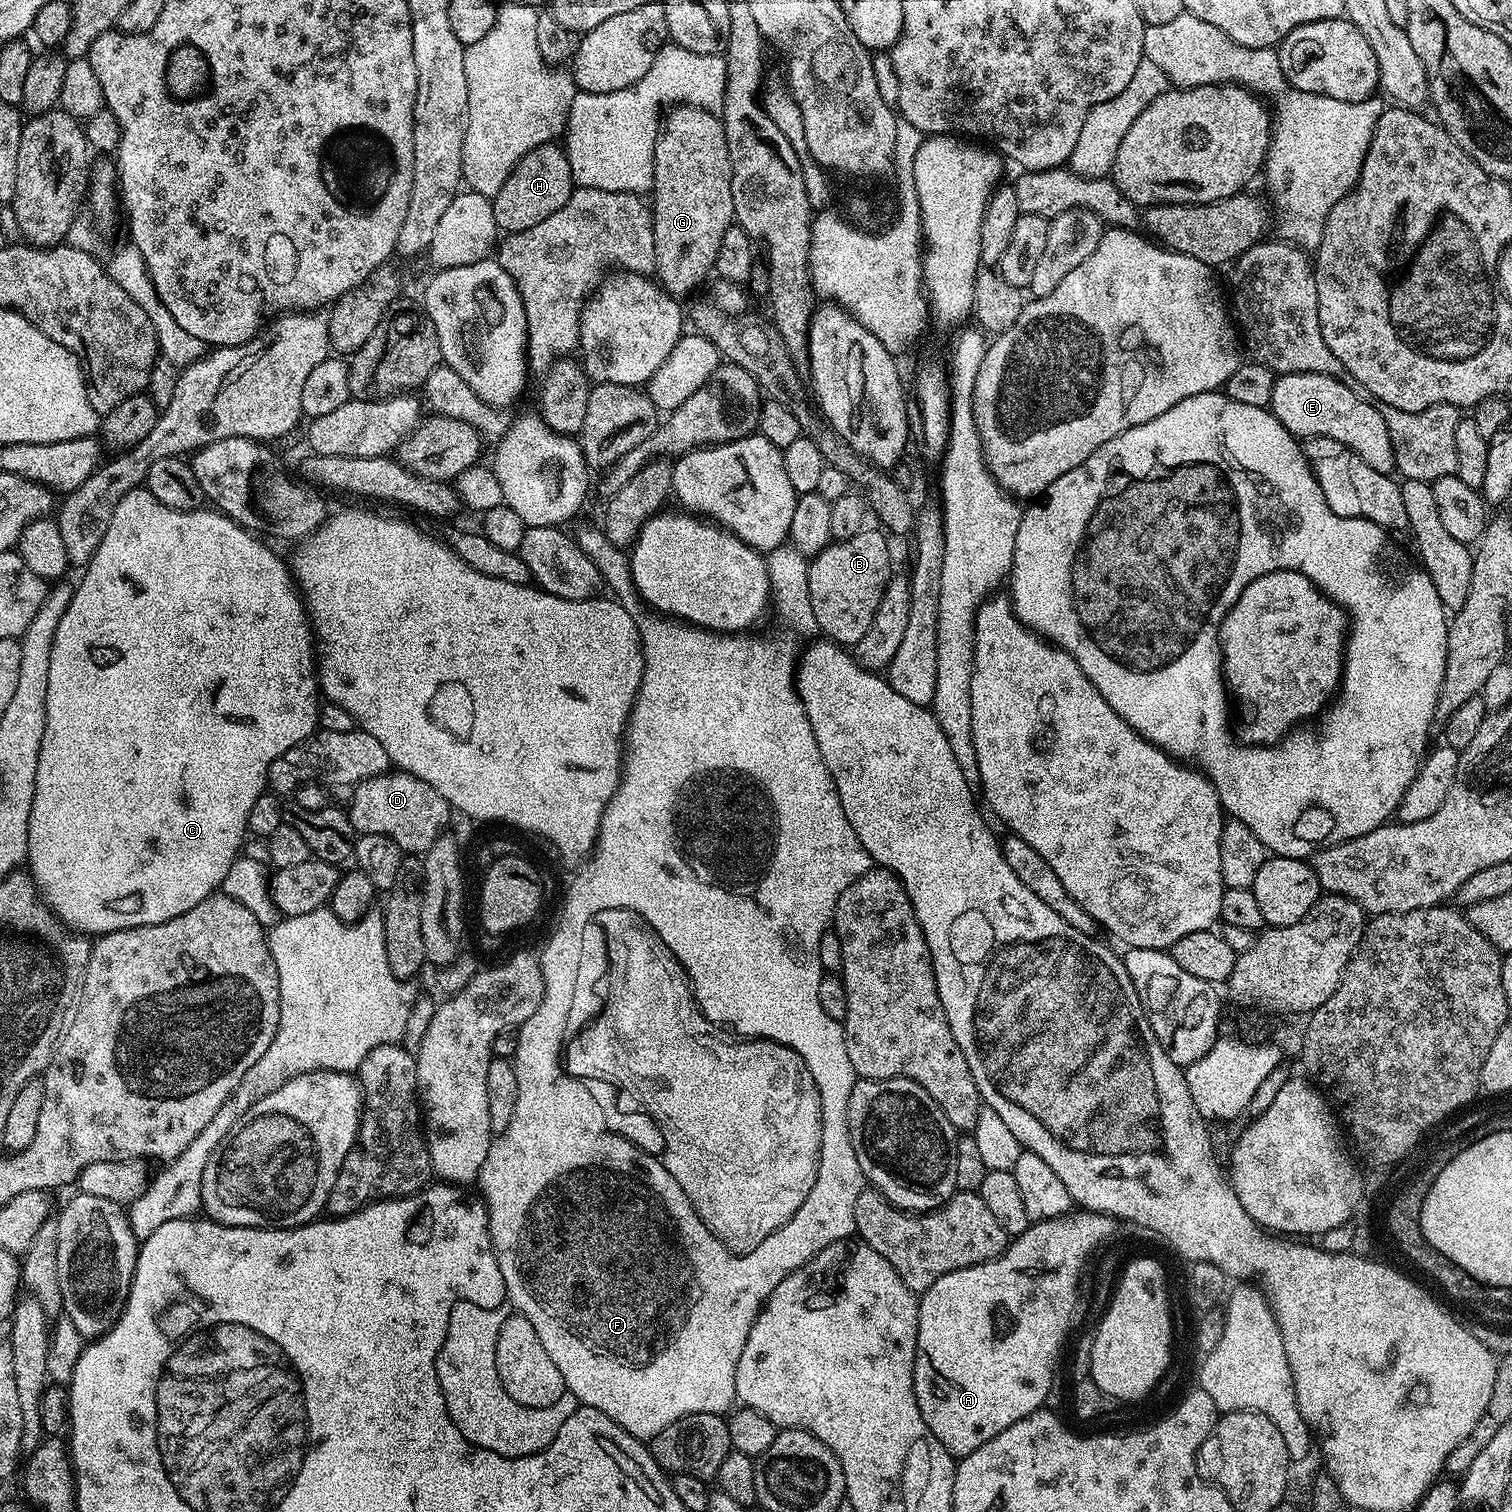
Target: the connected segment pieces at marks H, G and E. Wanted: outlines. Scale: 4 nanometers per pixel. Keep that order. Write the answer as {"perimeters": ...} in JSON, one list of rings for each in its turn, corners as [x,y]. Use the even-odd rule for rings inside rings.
{"perimeters":[[[[559,143],[543,144],[530,150],[526,158],[516,163],[502,190],[498,190],[498,194],[491,197],[497,229],[507,234],[518,230],[530,230],[530,226],[538,226],[538,222],[543,222],[545,218],[550,218],[550,214],[566,206],[573,187],[570,162]]],[[[676,106],[663,117],[654,146],[650,211],[656,255],[655,279],[669,296],[685,298],[684,296],[690,295],[704,279],[703,284],[709,279],[716,266],[722,234],[726,234],[726,230],[734,226],[736,219],[730,150],[726,150],[726,130],[723,119],[717,113],[701,108]]],[[[1285,372],[1277,375],[1270,411],[1291,436],[1334,438],[1334,442],[1342,442],[1342,446],[1354,450],[1354,454],[1358,454],[1366,466],[1379,472],[1396,472],[1394,446],[1390,446],[1386,418],[1378,414],[1375,403],[1362,402],[1362,398],[1358,398],[1350,386],[1335,380],[1333,376],[1313,372]]]]}

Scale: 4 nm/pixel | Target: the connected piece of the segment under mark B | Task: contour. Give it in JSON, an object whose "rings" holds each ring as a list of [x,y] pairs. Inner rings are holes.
{"rings":[[[865,530],[854,534],[854,538],[827,544],[808,562],[808,593],[816,627],[841,646],[856,645],[858,638],[870,630],[874,610],[878,610],[878,602],[882,602],[882,594],[894,574],[892,556],[888,553],[889,537],[883,531],[875,531]]]}

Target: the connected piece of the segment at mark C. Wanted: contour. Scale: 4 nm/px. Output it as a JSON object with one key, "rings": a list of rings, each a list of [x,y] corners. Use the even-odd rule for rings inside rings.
{"rings":[[[141,486],[130,490],[130,494],[126,494],[122,502],[118,502],[118,510],[114,510],[114,518],[110,518],[110,530],[106,530],[106,538],[102,538],[102,546],[98,546],[94,558],[83,569],[84,577],[76,584],[74,598],[70,598],[70,606],[66,606],[66,614],[62,614],[58,622],[58,630],[54,633],[54,646],[50,646],[50,679],[46,686],[46,730],[42,734],[42,750],[38,750],[38,774],[28,827],[28,859],[26,861],[27,871],[32,881],[36,883],[41,900],[73,932],[79,932],[89,938],[99,938],[107,932],[166,922],[170,918],[178,918],[178,914],[186,914],[186,910],[198,906],[198,902],[213,895],[223,885],[226,870],[230,870],[236,857],[241,855],[243,848],[240,847],[244,844],[244,836],[249,835],[250,809],[253,808],[254,802],[258,802],[260,796],[265,795],[269,787],[270,766],[279,756],[286,754],[291,748],[298,746],[317,731],[322,707],[322,693],[318,679],[318,645],[314,639],[312,621],[308,619],[308,609],[300,594],[300,589],[296,586],[289,561],[285,557],[283,560],[270,545],[263,544],[263,542],[268,543],[257,533],[243,528],[241,524],[237,524],[235,520],[231,520],[222,512],[215,511],[208,506],[195,508],[189,512],[170,510],[170,506],[162,506],[162,502],[158,502],[158,498],[154,498],[154,494],[150,494],[147,487]]]}

